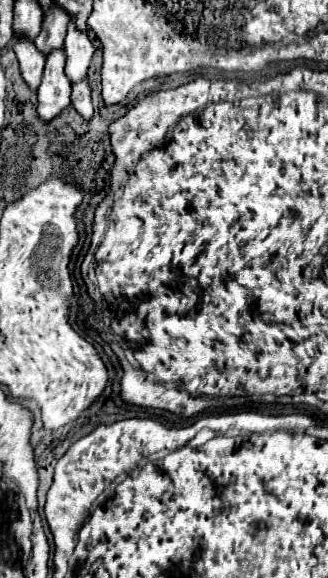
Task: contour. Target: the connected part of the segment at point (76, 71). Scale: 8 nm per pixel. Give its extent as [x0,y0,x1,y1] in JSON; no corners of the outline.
[65,24,95,84]

